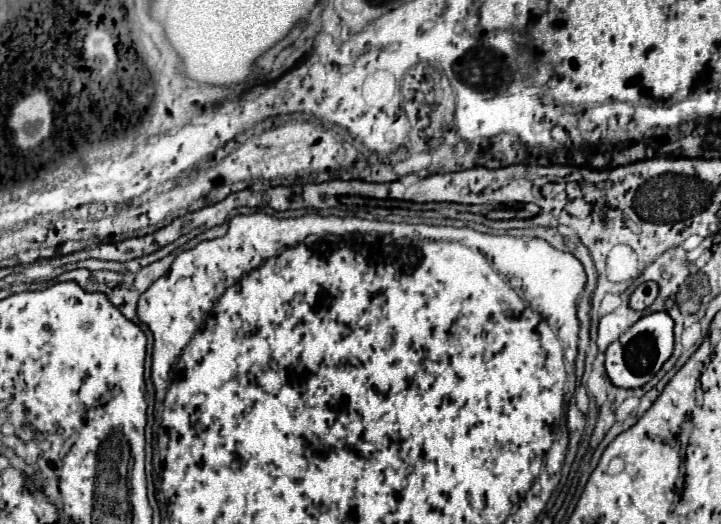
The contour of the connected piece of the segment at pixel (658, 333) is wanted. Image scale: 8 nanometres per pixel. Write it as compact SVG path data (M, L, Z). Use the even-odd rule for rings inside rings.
M654 312L642 316L632 328L628 328L616 342L606 350L606 372L614 386L640 388L644 386L672 356L674 350L674 320L668 312Z

